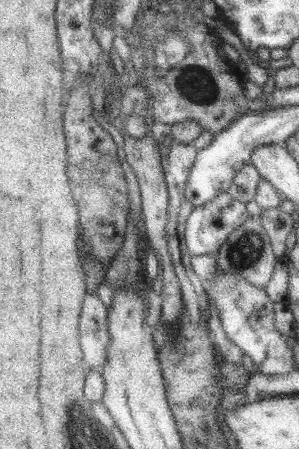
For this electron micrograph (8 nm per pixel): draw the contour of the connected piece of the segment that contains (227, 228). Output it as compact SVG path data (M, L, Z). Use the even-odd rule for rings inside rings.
M219 193L205 204L193 207L183 232L183 242L190 255L214 255L227 235L250 215L245 203Z

